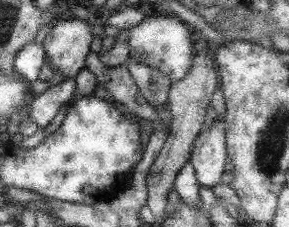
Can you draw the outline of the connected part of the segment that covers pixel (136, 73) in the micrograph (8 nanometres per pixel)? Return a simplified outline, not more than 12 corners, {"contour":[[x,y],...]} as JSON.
{"contour":[[146,64],[127,66],[131,79],[154,109],[167,104],[169,78]]}

